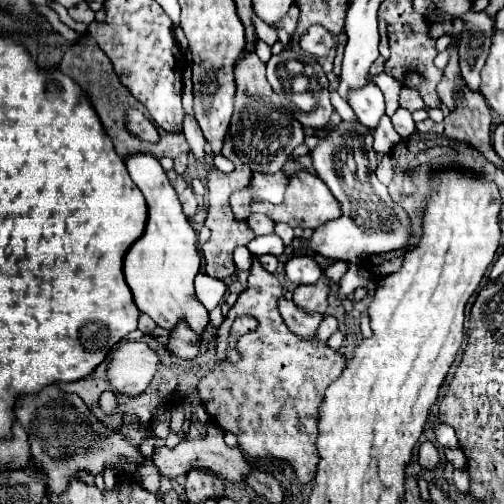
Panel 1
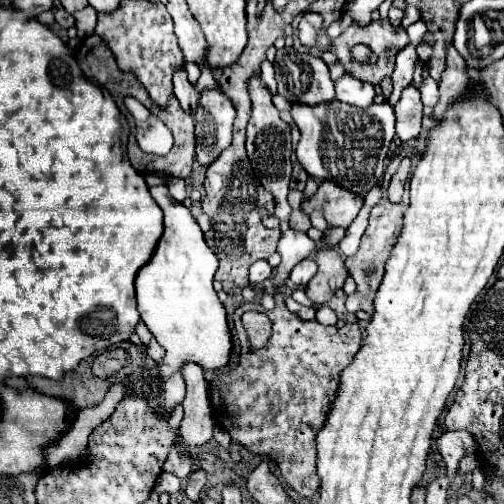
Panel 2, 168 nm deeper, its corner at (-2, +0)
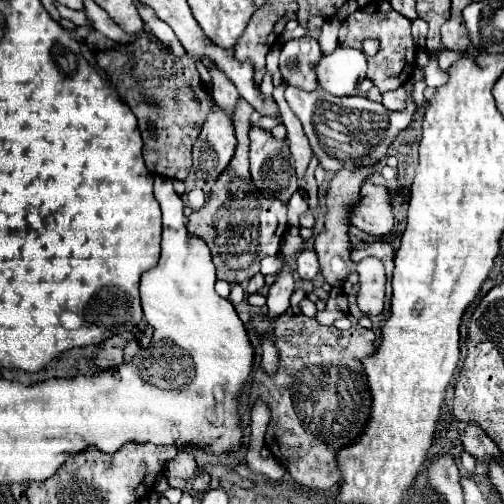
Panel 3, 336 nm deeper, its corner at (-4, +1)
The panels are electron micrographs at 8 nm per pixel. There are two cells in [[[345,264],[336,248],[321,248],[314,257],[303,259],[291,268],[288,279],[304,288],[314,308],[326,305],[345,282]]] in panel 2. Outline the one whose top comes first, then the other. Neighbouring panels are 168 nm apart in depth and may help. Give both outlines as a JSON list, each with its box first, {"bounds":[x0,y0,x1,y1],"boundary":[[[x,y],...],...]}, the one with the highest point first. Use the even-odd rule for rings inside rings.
[{"bounds":[304,248,348,308],"boundary":[[[321,248],[314,257],[318,271],[304,291],[314,308],[319,308],[326,305],[338,289],[343,288],[348,269],[336,248]]]},{"bounds":[288,257,318,288],"boundary":[[[310,257],[303,259],[303,261],[300,261],[291,268],[291,272],[288,273],[288,279],[299,288],[305,288],[317,271],[318,266],[315,257]]]}]

